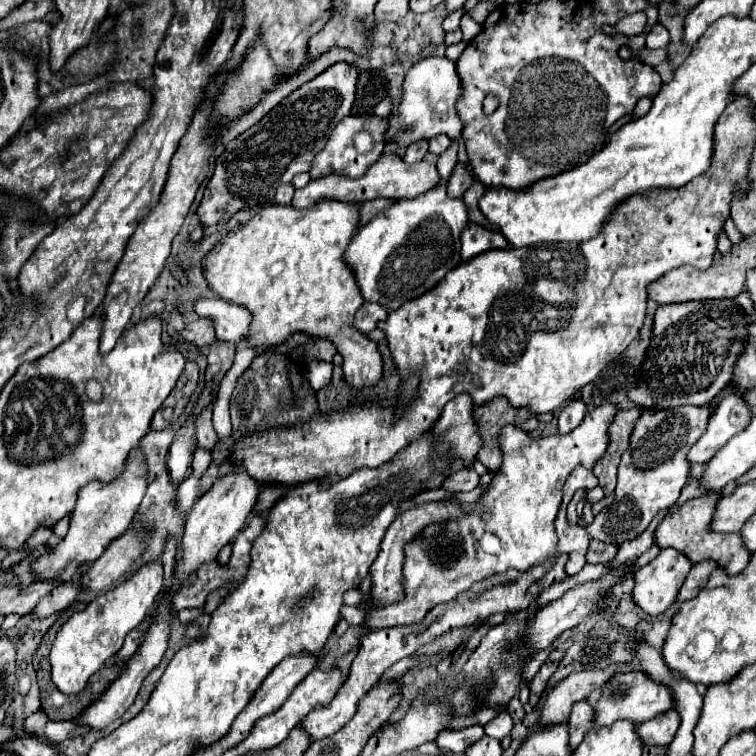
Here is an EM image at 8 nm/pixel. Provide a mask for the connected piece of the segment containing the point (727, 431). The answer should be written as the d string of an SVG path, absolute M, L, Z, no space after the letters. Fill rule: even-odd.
M724 397L710 417L704 435L688 451L688 463L706 463L720 447L724 447L724 443L728 443L728 439L732 439L732 435L748 427L748 419L752 419L752 413L744 397Z

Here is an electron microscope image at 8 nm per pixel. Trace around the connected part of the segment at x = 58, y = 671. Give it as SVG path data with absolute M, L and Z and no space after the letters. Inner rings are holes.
M150 561L144 567L140 567L134 575L130 575L124 583L106 593L100 593L94 601L86 605L86 609L74 613L60 627L50 649L54 685L66 695L80 693L86 687L88 679L106 663L106 659L114 657L120 651L124 637L148 617L162 587L162 563Z

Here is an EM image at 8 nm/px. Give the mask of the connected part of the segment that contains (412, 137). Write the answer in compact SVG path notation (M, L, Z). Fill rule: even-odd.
M426 57L418 61L406 73L398 111L388 115L384 143L398 143L398 147L408 147L416 141L432 139L440 133L446 133L452 141L458 141L462 123L456 115L456 97L460 97L460 79L456 75L454 61L450 61L448 57Z

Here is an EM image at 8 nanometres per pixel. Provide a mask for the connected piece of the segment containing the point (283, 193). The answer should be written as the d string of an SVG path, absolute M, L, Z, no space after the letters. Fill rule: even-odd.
M282 185L282 187L276 191L276 195L274 195L274 203L276 203L276 205L290 205L292 195L294 195L294 187L292 187L292 185Z

